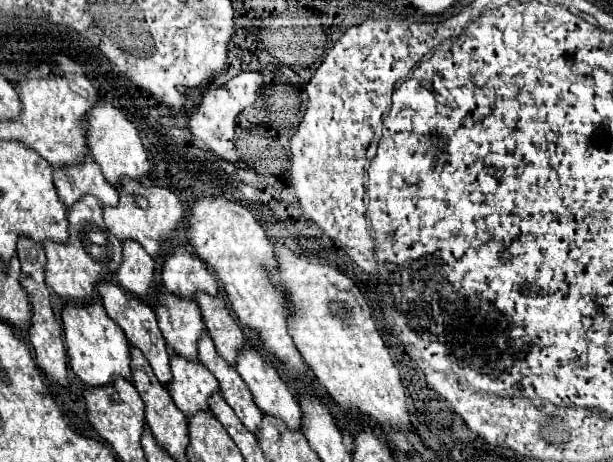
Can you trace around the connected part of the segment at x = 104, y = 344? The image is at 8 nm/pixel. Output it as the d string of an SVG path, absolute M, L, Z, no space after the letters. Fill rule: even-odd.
M100 303L68 305L62 311L62 323L64 323L66 351L70 355L70 367L88 387L106 385L114 377L124 377L132 381L130 343L122 333L122 329L108 317L108 313Z

